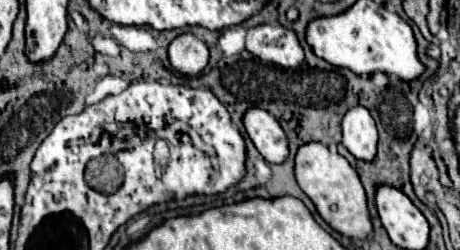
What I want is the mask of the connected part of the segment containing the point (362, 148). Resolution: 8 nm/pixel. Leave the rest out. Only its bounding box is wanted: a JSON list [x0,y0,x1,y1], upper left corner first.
[342,105,378,161]

